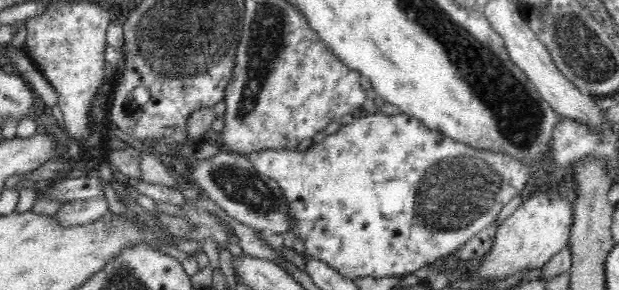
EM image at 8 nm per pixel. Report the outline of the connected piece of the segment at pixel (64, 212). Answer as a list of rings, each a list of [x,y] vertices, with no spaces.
[[[105,194],[62,203],[55,215],[64,226],[82,225],[108,214],[110,212],[108,209],[110,207]]]

